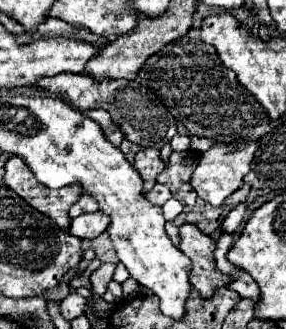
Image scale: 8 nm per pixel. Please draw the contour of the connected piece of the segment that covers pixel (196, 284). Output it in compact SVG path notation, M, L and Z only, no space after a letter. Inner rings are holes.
M185 223L179 229L179 249L191 259L191 287L199 291L203 299L211 297L215 289L225 287L231 279L217 271L213 249L215 241L211 241L209 235L201 233L193 223Z

